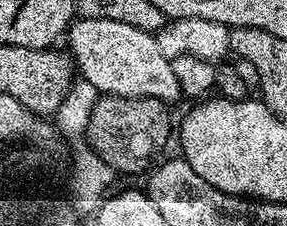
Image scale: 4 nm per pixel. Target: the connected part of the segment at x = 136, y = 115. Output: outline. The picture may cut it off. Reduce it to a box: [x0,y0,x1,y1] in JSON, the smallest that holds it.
[89,95,170,176]

